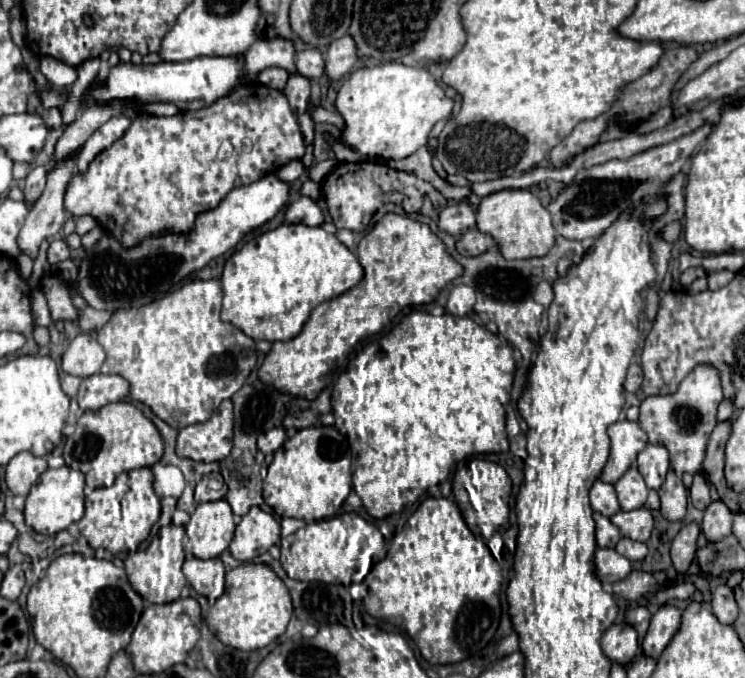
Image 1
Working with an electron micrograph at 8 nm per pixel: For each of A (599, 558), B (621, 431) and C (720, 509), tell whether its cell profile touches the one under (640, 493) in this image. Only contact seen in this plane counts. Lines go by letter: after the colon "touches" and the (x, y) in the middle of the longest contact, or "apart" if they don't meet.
A: apart
B: touches (625, 472)
C: apart

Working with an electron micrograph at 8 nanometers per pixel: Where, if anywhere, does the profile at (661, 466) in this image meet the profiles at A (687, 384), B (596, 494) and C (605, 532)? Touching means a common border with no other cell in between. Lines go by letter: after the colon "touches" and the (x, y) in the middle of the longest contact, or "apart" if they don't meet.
A: touches (668, 453)
B: apart
C: apart

